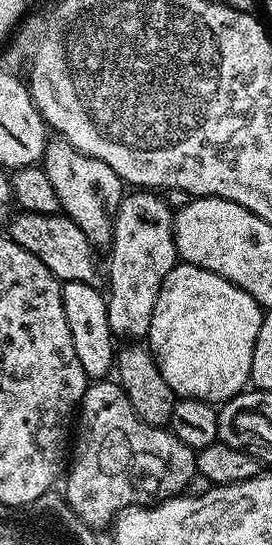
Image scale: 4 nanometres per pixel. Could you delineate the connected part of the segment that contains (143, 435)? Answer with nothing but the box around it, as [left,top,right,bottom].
[65,381,196,529]

